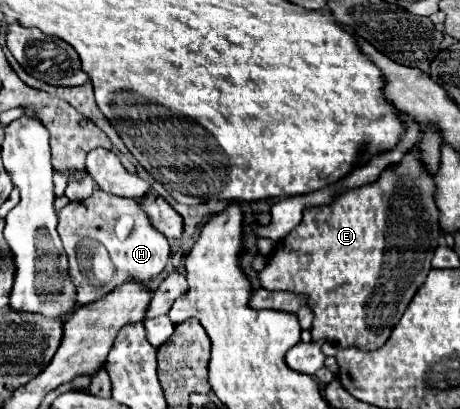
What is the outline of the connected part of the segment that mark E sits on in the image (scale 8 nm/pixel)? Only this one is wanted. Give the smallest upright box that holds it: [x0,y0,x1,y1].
[258,154,440,350]

